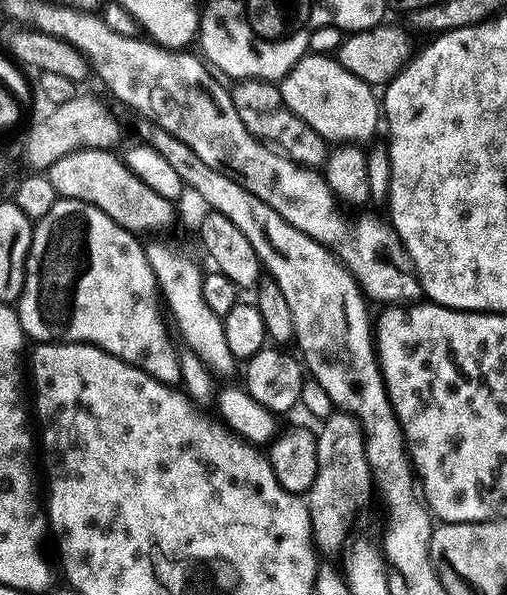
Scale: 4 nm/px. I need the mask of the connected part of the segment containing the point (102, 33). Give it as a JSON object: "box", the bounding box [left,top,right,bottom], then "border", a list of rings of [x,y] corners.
{"box":[74,16,421,303],"border":[[[99,16],[98,20],[92,21],[92,33],[76,33],[76,43],[74,47],[84,53],[84,56],[88,58],[88,62],[91,68],[100,76],[100,81],[121,101],[124,105],[129,105],[132,109],[140,109],[140,113],[153,125],[160,125],[170,135],[176,136],[178,140],[181,140],[186,146],[190,147],[190,150],[194,151],[194,154],[198,155],[199,159],[202,159],[204,163],[208,163],[210,167],[215,171],[222,172],[232,180],[236,180],[246,191],[250,191],[251,195],[256,195],[258,199],[262,199],[263,203],[269,204],[274,211],[282,215],[286,223],[292,224],[298,229],[298,231],[304,232],[311,239],[316,240],[322,244],[352,273],[353,279],[360,285],[360,289],[369,302],[384,301],[380,303],[412,303],[421,296],[420,280],[416,278],[416,272],[414,271],[414,263],[410,259],[410,255],[406,251],[406,247],[402,243],[402,239],[392,230],[391,224],[383,216],[371,217],[370,214],[364,213],[357,221],[348,221],[348,217],[344,213],[340,213],[341,206],[338,204],[338,198],[335,193],[332,192],[332,188],[329,187],[327,179],[325,179],[323,172],[319,168],[310,165],[300,165],[299,162],[287,157],[284,153],[281,153],[279,149],[263,142],[259,137],[255,137],[250,131],[246,129],[246,123],[242,123],[242,119],[238,115],[238,111],[234,111],[234,103],[232,102],[231,92],[227,88],[223,89],[222,86],[216,82],[217,74],[213,72],[211,68],[195,52],[192,51],[177,51],[174,49],[163,49],[160,45],[157,45],[155,41],[151,39],[145,39],[140,41],[139,36],[127,37],[121,33],[115,33],[110,31],[110,27],[106,27],[103,16]]]}

